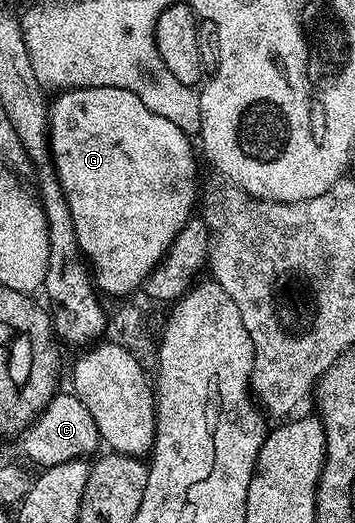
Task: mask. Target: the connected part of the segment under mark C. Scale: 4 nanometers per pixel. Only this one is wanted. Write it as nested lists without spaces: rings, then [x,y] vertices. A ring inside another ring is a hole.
[[[72,394],[53,396],[51,402],[35,417],[33,423],[20,433],[20,440],[22,450],[35,463],[41,464],[37,466],[42,469],[59,466],[59,462],[92,457],[98,451],[97,444],[99,448],[102,443],[99,430],[95,426],[95,418],[91,418],[91,410],[87,410],[87,406],[83,406],[80,398]]]

